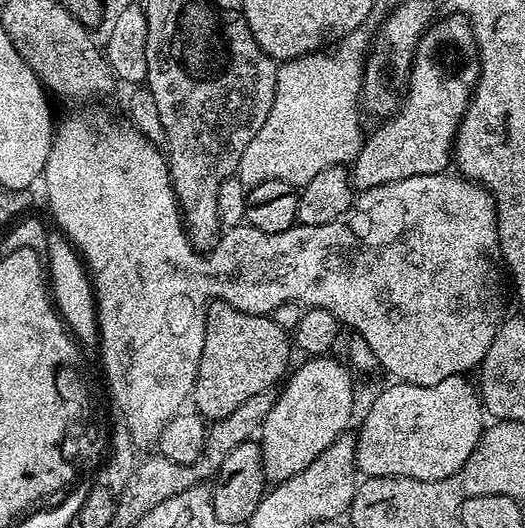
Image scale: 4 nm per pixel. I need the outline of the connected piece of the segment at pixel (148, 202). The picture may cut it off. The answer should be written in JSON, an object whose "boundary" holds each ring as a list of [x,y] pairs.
{"boundary":[[[104,114],[70,115],[61,126],[59,123],[59,125],[55,127],[52,135],[50,156],[46,160],[46,168],[42,175],[42,183],[44,182],[44,190],[48,193],[48,206],[52,209],[52,218],[57,222],[55,225],[58,227],[59,232],[61,232],[65,238],[75,246],[75,250],[83,259],[83,263],[87,267],[87,274],[91,278],[93,292],[96,297],[97,324],[99,326],[98,355],[100,354],[101,360],[104,361],[104,378],[108,381],[108,390],[112,393],[113,404],[120,406],[119,421],[127,427],[132,439],[135,440],[137,447],[144,448],[144,446],[152,446],[153,444],[156,444],[160,438],[160,434],[163,432],[163,429],[166,428],[168,422],[171,421],[176,414],[179,414],[185,409],[186,404],[184,404],[184,401],[186,401],[187,398],[189,401],[189,399],[193,397],[196,389],[196,373],[198,372],[198,364],[202,360],[202,344],[204,343],[204,333],[206,332],[206,312],[208,311],[208,303],[213,300],[230,302],[233,304],[248,304],[244,302],[252,302],[250,310],[253,314],[271,315],[280,305],[285,305],[287,302],[299,302],[304,308],[317,306],[323,310],[328,310],[333,316],[335,316],[336,321],[347,327],[349,331],[362,335],[366,340],[366,344],[370,344],[370,349],[374,351],[374,356],[376,357],[379,369],[381,371],[385,370],[388,374],[393,374],[391,377],[397,382],[409,382],[410,384],[422,384],[425,386],[426,384],[438,384],[442,380],[446,380],[446,376],[458,376],[459,374],[467,375],[469,373],[468,370],[475,371],[477,367],[479,367],[480,361],[486,356],[486,348],[490,348],[490,344],[494,344],[494,336],[499,332],[500,324],[506,317],[506,311],[504,311],[504,282],[506,286],[506,278],[502,273],[500,237],[498,236],[498,228],[496,227],[496,201],[492,198],[491,194],[480,185],[480,183],[470,182],[467,178],[457,176],[452,172],[431,174],[430,176],[410,176],[406,180],[394,180],[393,182],[382,184],[378,188],[370,188],[369,190],[357,193],[352,206],[346,208],[346,212],[342,212],[342,216],[338,216],[338,220],[334,220],[330,224],[318,224],[317,226],[301,226],[297,224],[290,227],[286,232],[274,232],[273,234],[267,234],[266,232],[262,232],[258,228],[254,228],[247,224],[239,224],[240,226],[236,226],[232,230],[232,259],[229,260],[228,266],[215,266],[214,263],[207,262],[207,260],[204,259],[207,257],[205,257],[203,253],[196,251],[188,243],[188,235],[184,226],[182,211],[177,203],[176,193],[172,187],[172,174],[168,170],[168,160],[165,151],[161,149],[159,145],[151,142],[150,139],[136,129],[134,125],[125,125],[126,126],[123,126],[120,122],[111,122],[111,120]]]}

